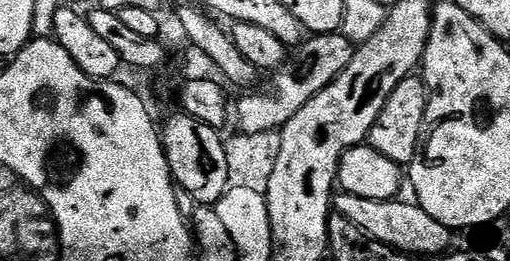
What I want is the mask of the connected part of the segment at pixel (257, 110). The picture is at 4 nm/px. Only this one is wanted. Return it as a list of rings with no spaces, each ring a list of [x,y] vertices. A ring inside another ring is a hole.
[[[313,34],[305,37],[289,53],[288,61],[271,75],[268,90],[257,89],[248,92],[240,103],[234,106],[234,122],[243,133],[260,133],[266,130],[279,131],[308,101],[322,88],[326,88],[350,64],[354,44],[345,34]]]

